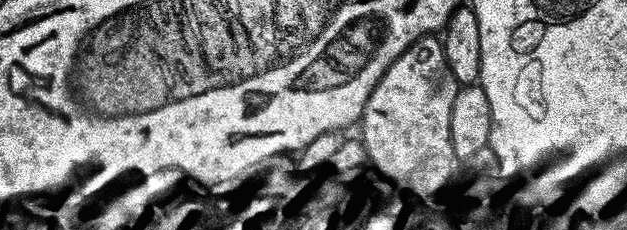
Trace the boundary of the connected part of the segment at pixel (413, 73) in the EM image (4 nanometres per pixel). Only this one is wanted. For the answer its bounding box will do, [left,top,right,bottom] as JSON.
[360,35,459,200]

